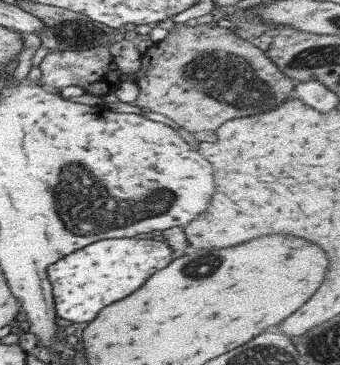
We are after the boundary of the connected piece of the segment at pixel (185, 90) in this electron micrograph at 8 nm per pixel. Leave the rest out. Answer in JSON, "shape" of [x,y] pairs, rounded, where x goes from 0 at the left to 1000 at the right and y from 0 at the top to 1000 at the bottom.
{"shape":[[[632,52],[615,63],[582,58],[576,71],[532,77],[491,71],[491,99],[447,118],[415,148],[415,189],[403,200],[406,260],[400,288],[421,304],[447,304],[453,315],[482,315],[544,353],[582,389],[618,392],[635,381],[629,353],[641,353],[671,326],[729,321],[806,299],[812,288],[853,271],[865,249],[868,219],[841,211],[776,142],[724,112],[682,79],[632,68]]]}

